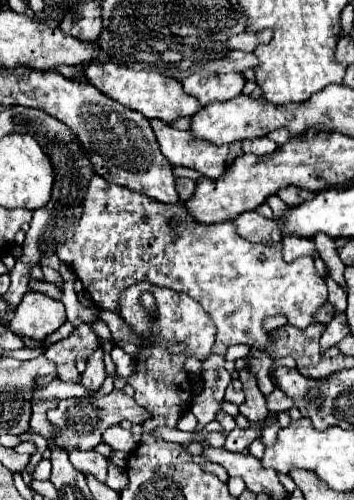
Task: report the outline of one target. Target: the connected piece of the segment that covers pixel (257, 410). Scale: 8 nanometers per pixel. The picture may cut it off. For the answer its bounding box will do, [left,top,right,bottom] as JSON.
[239,367,269,423]

